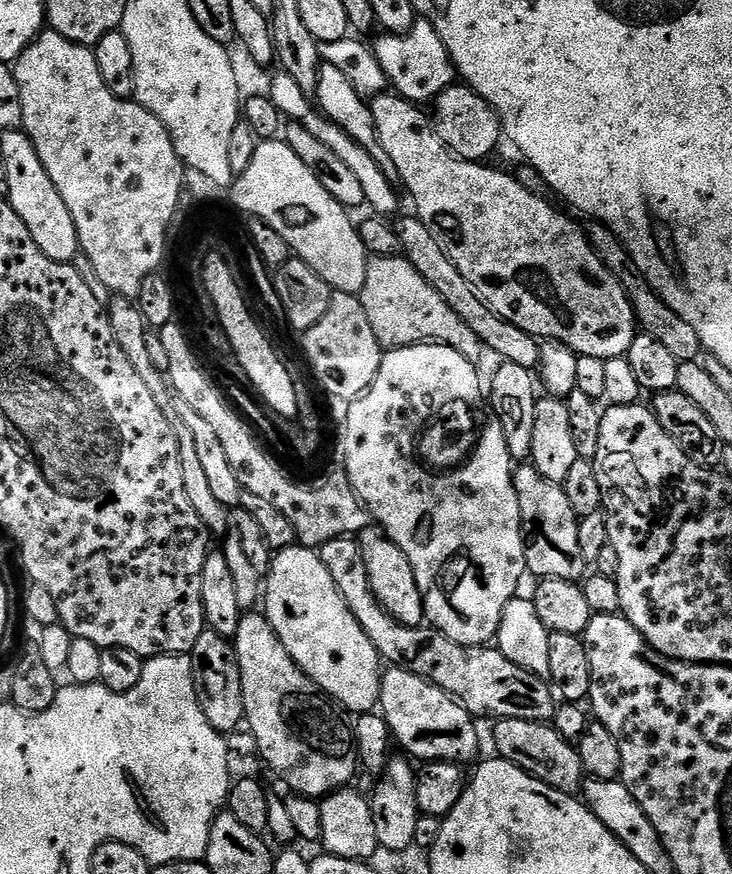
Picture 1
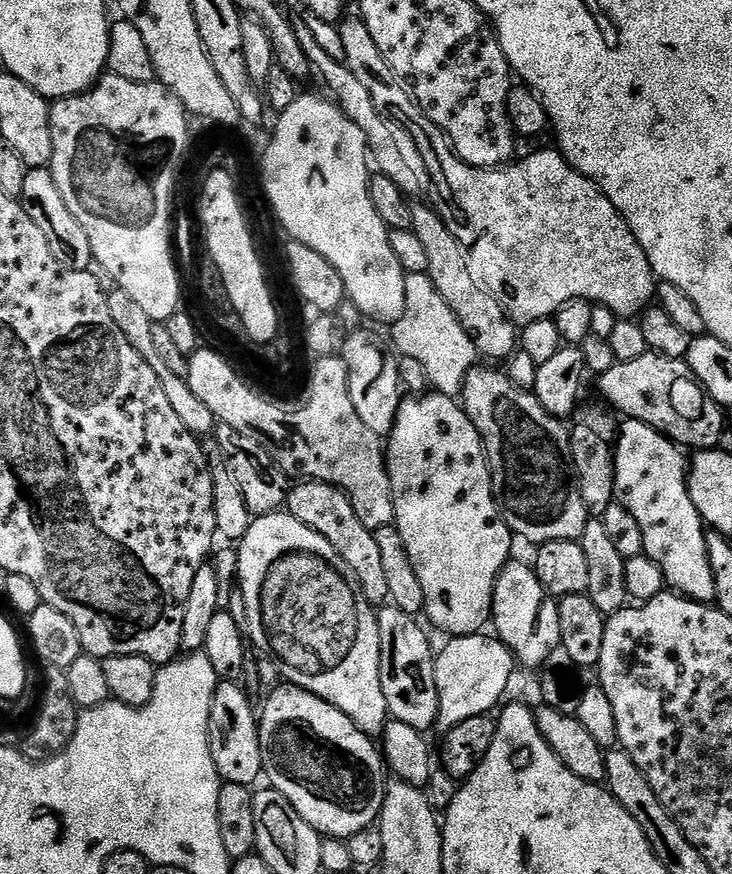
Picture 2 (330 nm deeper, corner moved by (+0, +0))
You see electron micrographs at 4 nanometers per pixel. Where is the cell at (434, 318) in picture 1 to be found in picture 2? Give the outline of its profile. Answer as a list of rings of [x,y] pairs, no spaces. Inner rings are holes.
[[[407,273],[406,302],[402,318],[391,325],[391,343],[403,358],[414,358],[422,370],[426,370],[429,385],[444,396],[459,397],[464,391],[464,383],[478,364],[478,353],[470,334],[462,330],[462,322],[454,318],[454,310],[446,306],[446,298],[438,294],[428,273]]]

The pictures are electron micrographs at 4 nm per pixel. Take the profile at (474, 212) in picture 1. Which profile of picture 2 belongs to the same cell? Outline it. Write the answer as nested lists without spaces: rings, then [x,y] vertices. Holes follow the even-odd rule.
[[[359,18],[348,19],[341,19],[338,25],[344,64],[362,82],[380,113],[408,131],[424,163],[423,175],[427,183],[428,180],[432,183],[431,203],[442,222],[446,222],[450,234],[458,238],[461,248],[468,253],[474,282],[478,282],[504,307],[512,321],[525,326],[536,320],[547,320],[555,317],[556,311],[571,300],[589,300],[593,306],[609,308],[617,318],[639,317],[653,303],[658,281],[650,262],[620,211],[594,181],[570,167],[556,150],[532,152],[525,160],[517,159],[499,168],[470,166],[456,155],[444,131],[424,116],[424,111],[416,105],[407,88],[396,81],[370,30],[366,30],[366,22]]]

